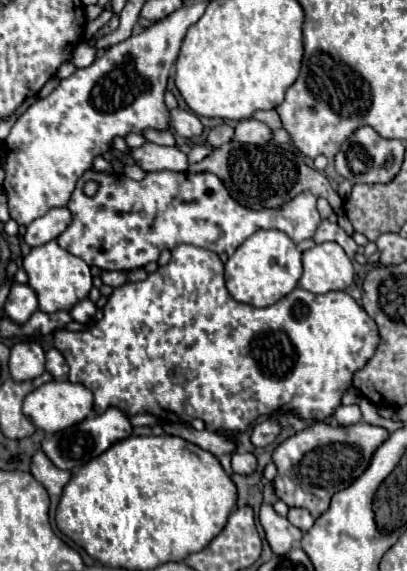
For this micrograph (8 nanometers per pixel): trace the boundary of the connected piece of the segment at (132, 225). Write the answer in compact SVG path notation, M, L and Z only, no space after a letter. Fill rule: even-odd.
M88 170L78 180L68 210L72 222L56 242L70 254L82 258L88 266L94 262L100 270L126 272L156 262L162 250L172 250L178 244L192 244L216 254L226 252L230 256L260 228L282 230L294 242L302 242L312 238L320 224L316 196L310 192L298 194L282 208L256 212L232 200L220 178L210 172L150 172L144 180L136 182L124 174L100 174ZM88 180L98 182L94 196L84 194L84 182Z

